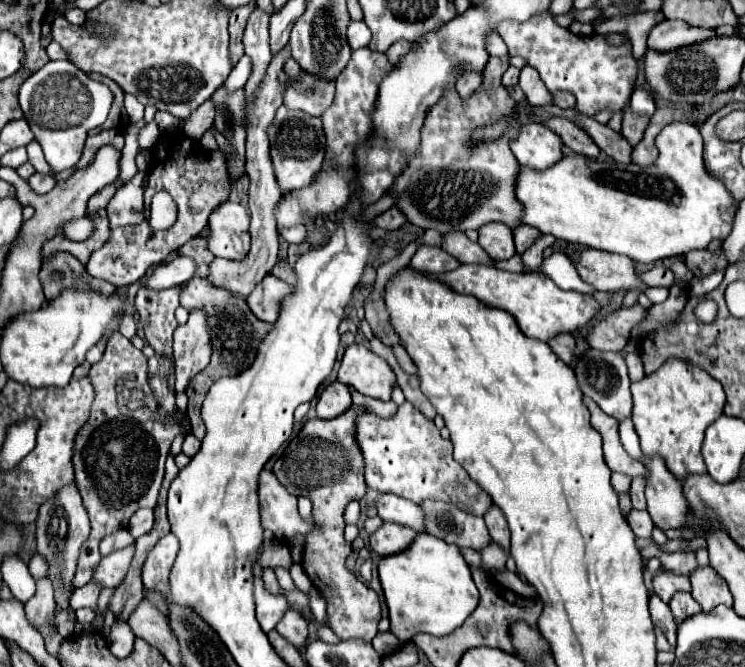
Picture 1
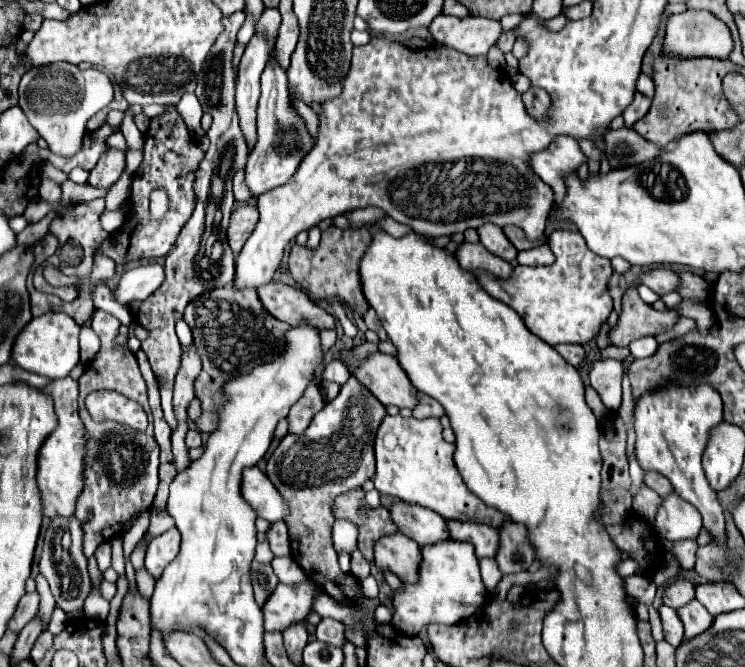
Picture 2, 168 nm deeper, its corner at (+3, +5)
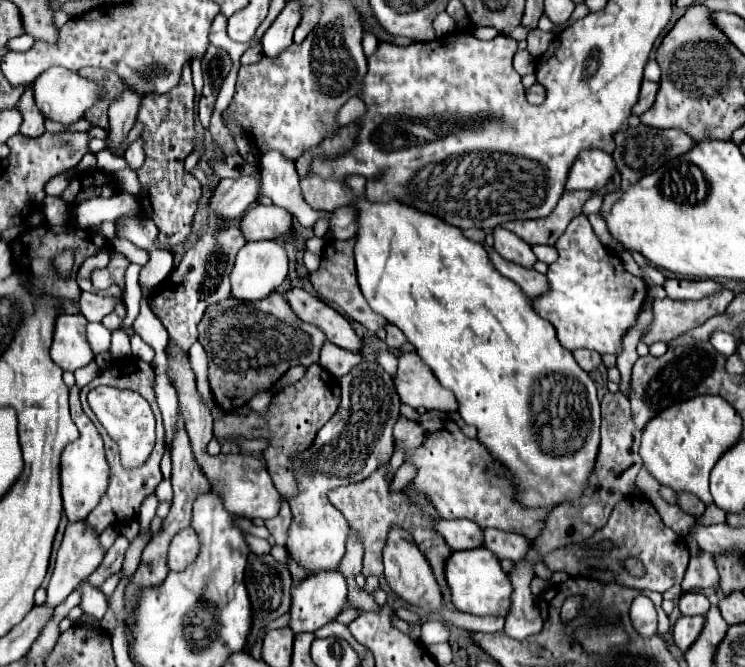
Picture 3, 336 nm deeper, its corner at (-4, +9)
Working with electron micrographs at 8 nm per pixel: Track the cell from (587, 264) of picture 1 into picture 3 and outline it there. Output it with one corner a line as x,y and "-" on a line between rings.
666,278
664,290
672,300
700,300
720,290
722,284
714,280
688,280
688,278

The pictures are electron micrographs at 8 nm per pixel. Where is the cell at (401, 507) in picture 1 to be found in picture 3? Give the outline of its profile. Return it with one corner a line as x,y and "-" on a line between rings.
432,520
432,530
440,534
452,550
468,550
482,546
482,528
472,520

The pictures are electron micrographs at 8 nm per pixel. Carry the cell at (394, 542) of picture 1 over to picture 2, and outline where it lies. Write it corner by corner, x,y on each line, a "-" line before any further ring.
401,532
383,536
375,544
375,566
385,572
391,570
401,582
413,584
417,580
417,568
421,564
421,548

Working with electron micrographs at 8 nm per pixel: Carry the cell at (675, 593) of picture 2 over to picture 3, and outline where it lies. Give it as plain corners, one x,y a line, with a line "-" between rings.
690,590
690,592
684,592
684,594
680,596
678,606
680,606
680,612
682,612
682,614
686,614
686,616
696,616
696,614
708,612
710,602
708,602
708,598
706,598
702,592

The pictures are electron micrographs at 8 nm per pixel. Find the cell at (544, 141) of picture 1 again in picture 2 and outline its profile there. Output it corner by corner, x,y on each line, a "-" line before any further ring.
559,136
547,150
535,152
531,164
535,174
547,182
555,192
555,202
561,202
565,196
565,176
575,172
589,158
581,152
579,142
569,136

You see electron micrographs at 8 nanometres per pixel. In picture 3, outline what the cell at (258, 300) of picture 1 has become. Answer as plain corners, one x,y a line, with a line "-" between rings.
292,288
284,294
284,298
302,322
320,328
332,344
352,352
358,352
362,348
362,338
356,336
348,318
324,304
322,300
318,300
316,296
308,294
302,288

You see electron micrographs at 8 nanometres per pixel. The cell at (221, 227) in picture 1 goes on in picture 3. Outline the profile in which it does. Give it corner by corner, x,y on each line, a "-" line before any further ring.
254,204
238,222
240,232
246,240
264,240
264,238
284,238
290,234
292,216
280,206
262,206

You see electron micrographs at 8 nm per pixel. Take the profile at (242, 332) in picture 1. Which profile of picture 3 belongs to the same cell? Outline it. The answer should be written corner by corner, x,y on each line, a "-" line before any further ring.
272,292
272,296
266,296
262,300
236,300
228,298
218,304
212,304
204,318
198,324
200,344
204,346
208,354
208,382
212,388
214,402
220,410
232,412
242,408
260,388
270,388
282,374
286,374
288,368
298,364
314,364
318,362
320,348
326,340
324,332
320,332
312,324
304,324
288,306
282,294

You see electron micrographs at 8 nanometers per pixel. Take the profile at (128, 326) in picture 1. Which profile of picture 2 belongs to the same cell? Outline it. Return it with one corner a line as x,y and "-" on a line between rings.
105,282
95,284
95,288
93,288
93,304
95,309
109,312
115,318
119,318
122,325
129,326
133,321
130,308
125,308
123,304
113,300
113,292
105,286

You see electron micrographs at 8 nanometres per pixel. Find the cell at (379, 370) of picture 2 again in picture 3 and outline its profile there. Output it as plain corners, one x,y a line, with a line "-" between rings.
404,352
398,356
398,370
394,386
402,404
412,408
452,412
458,408
456,398
440,386
436,376
428,372
428,366
416,352

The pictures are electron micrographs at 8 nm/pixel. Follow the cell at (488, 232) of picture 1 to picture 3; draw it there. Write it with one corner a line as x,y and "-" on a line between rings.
496,226
492,236
494,236
494,250
496,250
504,260
522,264
524,268
532,268
532,264
536,262
536,256
532,254
530,246
524,244
524,240
520,240
516,234
508,232
508,230
502,228
502,226

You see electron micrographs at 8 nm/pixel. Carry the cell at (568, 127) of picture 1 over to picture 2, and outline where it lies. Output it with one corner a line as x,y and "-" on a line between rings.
529,88
525,94
523,94
523,104
527,108
527,114
533,116
535,120
543,120
547,116
547,110
549,110
549,94
543,90
543,88

